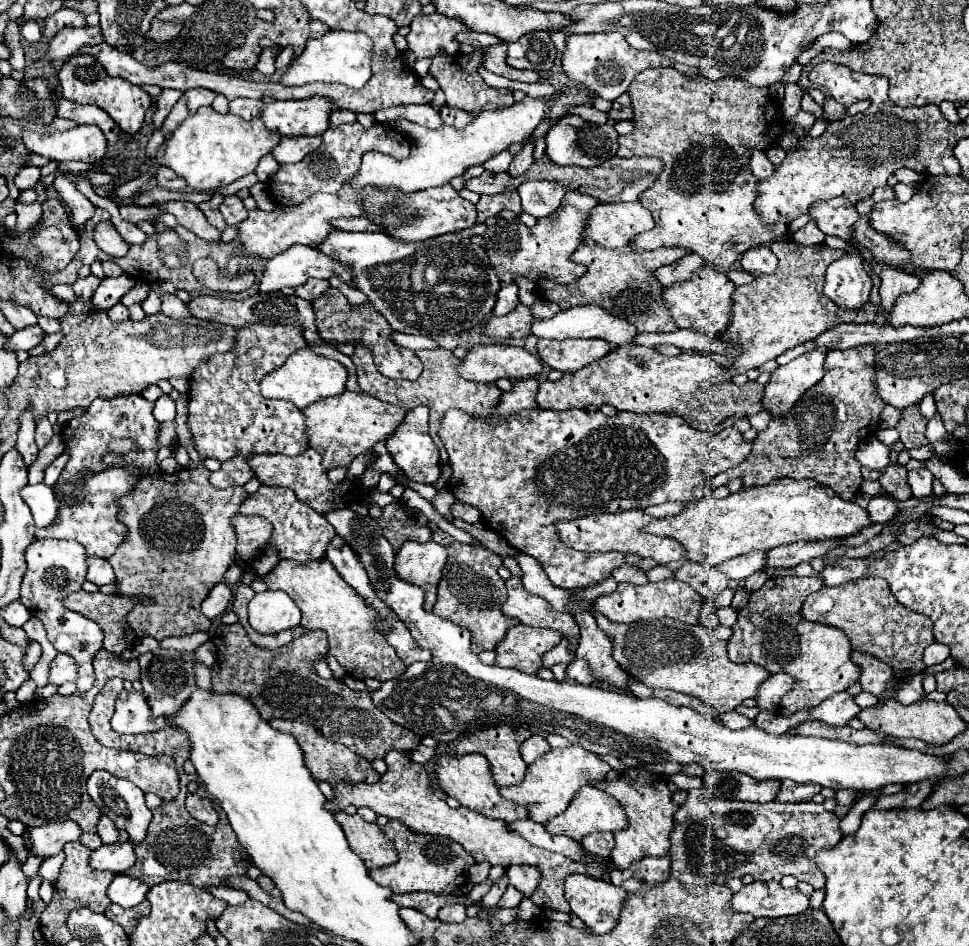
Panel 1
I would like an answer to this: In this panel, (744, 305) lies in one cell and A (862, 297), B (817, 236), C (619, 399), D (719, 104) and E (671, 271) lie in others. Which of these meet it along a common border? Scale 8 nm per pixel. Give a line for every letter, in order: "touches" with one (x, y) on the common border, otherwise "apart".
A: touches (829, 298)
B: touches (806, 244)
C: touches (714, 384)
D: touches (776, 240)
E: apart

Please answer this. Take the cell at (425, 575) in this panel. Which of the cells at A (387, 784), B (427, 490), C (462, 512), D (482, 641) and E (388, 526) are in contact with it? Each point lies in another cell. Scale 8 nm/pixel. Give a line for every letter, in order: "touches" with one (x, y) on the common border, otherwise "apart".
A: apart
B: apart
C: apart
D: touches (441, 570)
E: touches (413, 540)

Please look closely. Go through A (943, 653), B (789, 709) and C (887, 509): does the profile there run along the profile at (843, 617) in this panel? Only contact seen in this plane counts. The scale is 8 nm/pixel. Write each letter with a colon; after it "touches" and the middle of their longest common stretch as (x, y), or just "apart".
A: touches (922, 654)
B: touches (821, 623)
C: apart

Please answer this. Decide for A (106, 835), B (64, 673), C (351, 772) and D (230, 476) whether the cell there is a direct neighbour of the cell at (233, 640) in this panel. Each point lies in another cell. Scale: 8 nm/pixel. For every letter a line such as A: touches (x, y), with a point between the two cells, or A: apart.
A: apart
B: apart
C: touches (323, 736)
D: apart

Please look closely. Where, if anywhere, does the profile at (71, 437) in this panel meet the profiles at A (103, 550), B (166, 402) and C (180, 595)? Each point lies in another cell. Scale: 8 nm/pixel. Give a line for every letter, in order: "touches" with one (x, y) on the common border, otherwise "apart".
A: touches (81, 473)
B: touches (153, 414)
C: touches (149, 474)

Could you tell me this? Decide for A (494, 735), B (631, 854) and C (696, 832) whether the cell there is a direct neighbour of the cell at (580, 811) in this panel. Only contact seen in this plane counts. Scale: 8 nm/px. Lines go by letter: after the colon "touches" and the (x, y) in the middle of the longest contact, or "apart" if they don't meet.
A: apart
B: touches (617, 802)
C: apart

